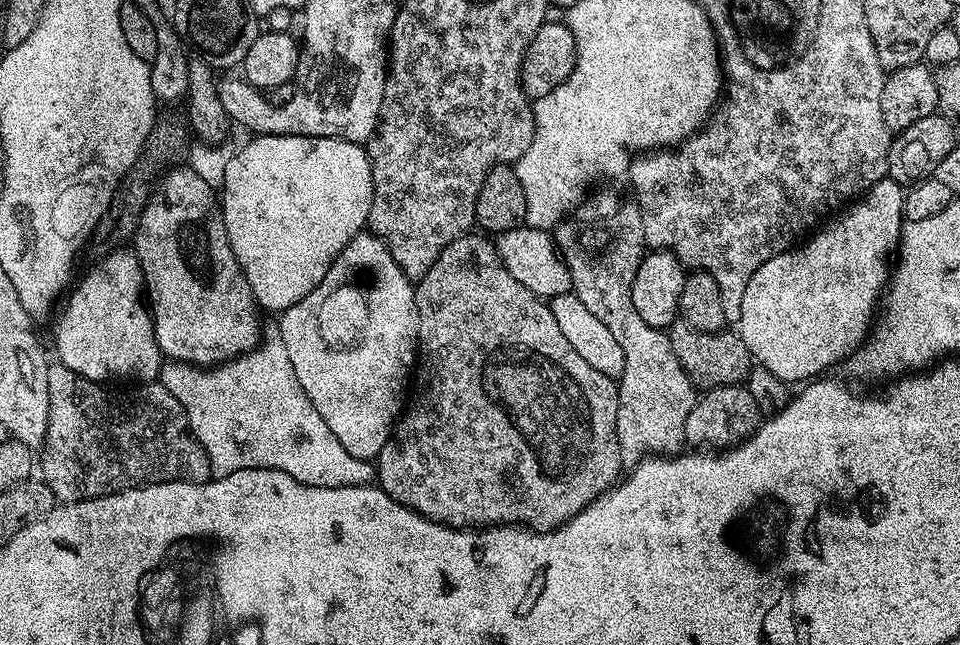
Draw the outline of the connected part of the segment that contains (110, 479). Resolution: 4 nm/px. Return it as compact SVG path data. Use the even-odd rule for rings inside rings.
M52 362L48 365L46 386L50 394L50 414L48 415L48 425L46 426L46 438L42 445L44 453L41 456L39 453L38 456L38 472L44 483L50 486L50 490L55 494L57 501L73 504L79 500L93 500L99 496L112 496L115 492L125 492L128 488L139 488L146 484L165 484L171 480L186 480L190 484L202 484L212 476L210 458L206 458L203 446L197 442L195 434L189 428L184 407L178 402L178 398L174 398L174 394L170 394L170 390L164 388L163 384L148 382L143 385L144 392L138 393L137 396L119 396L118 393L111 392L108 389L111 387L94 380L87 380L82 374L70 370L70 366Z

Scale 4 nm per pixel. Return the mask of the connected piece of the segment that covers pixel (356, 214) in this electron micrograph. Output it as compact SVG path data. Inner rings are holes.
M256 136L249 144L233 151L226 166L225 178L222 185L222 211L226 234L230 238L230 246L234 250L234 258L238 258L238 266L242 266L242 274L246 274L246 282L250 282L250 290L254 294L257 305L261 309L284 313L290 306L302 302L310 290L326 278L326 270L342 254L344 247L354 237L365 231L372 205L372 164L368 160L367 151L361 145L351 144L345 140L326 138L325 136Z

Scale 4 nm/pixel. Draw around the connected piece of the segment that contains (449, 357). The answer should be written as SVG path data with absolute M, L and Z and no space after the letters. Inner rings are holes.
M461 234L457 240L450 242L450 246L446 246L446 250L442 250L442 254L438 254L438 262L434 262L434 266L430 266L430 270L426 270L424 277L415 285L416 314L420 321L418 367L414 372L416 393L414 393L413 396L411 393L410 399L407 401L402 415L397 419L396 426L392 430L392 437L388 439L386 446L382 446L379 456L376 457L374 461L374 476L378 481L379 488L386 494L390 494L390 498L394 498L394 502L398 502L407 508L412 508L418 515L426 517L427 520L433 520L439 524L447 524L449 528L470 528L476 530L481 526L523 526L532 529L534 532L549 532L551 528L557 528L559 524L565 524L570 518L574 518L587 504L597 500L603 492L608 491L613 484L621 479L622 471L620 472L620 468L622 469L622 461L620 459L618 438L616 437L618 384L613 377L601 374L599 370L594 370L594 366L589 366L589 364L575 352L574 346L570 346L570 342L562 334L558 322L554 322L554 314L552 313L551 307L549 307L541 297L536 296L530 290L526 290L526 286L522 286L522 282L518 282L518 278L514 278L514 274L510 274L510 270L506 270L502 258L496 252L495 243L493 243L487 235L476 235L477 234Z

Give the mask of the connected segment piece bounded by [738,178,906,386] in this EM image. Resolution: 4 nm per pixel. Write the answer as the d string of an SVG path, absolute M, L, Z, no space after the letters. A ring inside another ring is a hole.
M879 180L851 207L833 215L823 227L813 231L799 246L779 252L777 256L770 258L770 262L762 262L762 266L754 270L754 278L746 282L746 294L742 294L738 335L742 342L746 342L748 353L759 367L770 370L770 374L774 374L785 384L796 386L801 382L811 382L827 373L824 371L834 367L839 360L840 363L847 361L848 357L863 345L870 335L882 293L889 283L890 261L897 251L900 231L906 223L904 193L905 189L897 180Z

